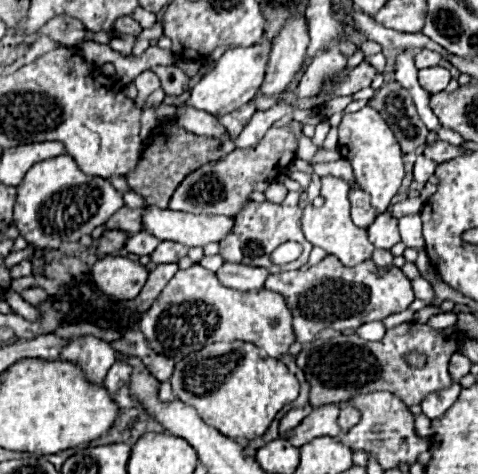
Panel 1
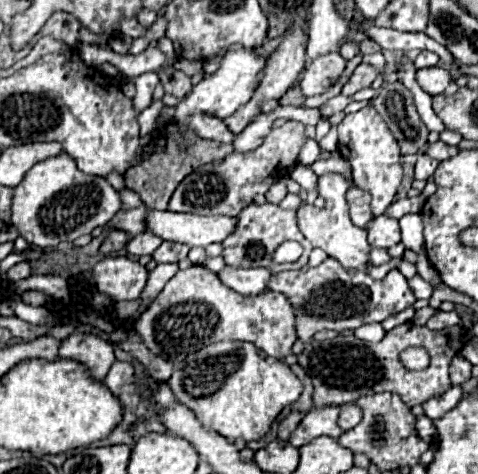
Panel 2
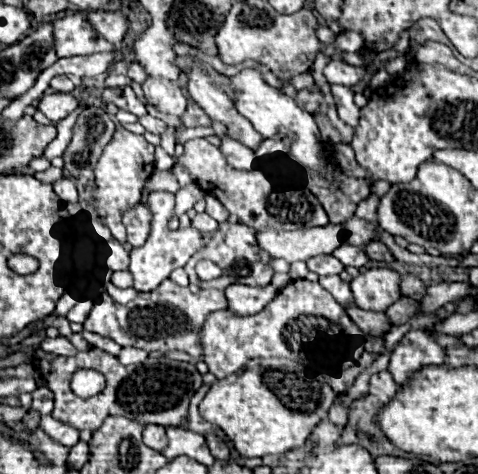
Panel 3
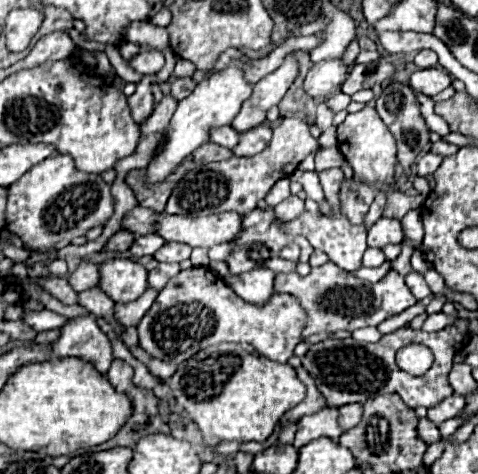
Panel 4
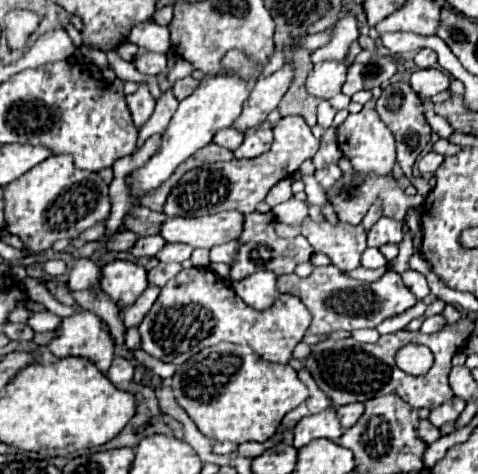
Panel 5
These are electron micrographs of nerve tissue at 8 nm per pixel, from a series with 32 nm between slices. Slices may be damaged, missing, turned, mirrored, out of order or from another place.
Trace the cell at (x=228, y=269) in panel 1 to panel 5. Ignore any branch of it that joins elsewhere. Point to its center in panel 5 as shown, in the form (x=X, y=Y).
(x=259, y=291)

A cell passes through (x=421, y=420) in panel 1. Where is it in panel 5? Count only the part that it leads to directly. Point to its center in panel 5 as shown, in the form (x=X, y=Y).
(x=430, y=435)

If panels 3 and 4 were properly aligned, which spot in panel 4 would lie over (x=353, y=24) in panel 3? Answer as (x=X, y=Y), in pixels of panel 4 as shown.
(x=132, y=13)

